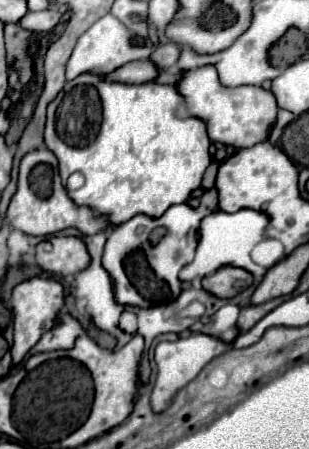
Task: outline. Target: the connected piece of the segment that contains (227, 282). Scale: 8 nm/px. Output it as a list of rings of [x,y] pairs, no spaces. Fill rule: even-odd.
[[[223,267],[201,281],[203,289],[219,299],[231,299],[253,283],[253,275],[241,267]]]

